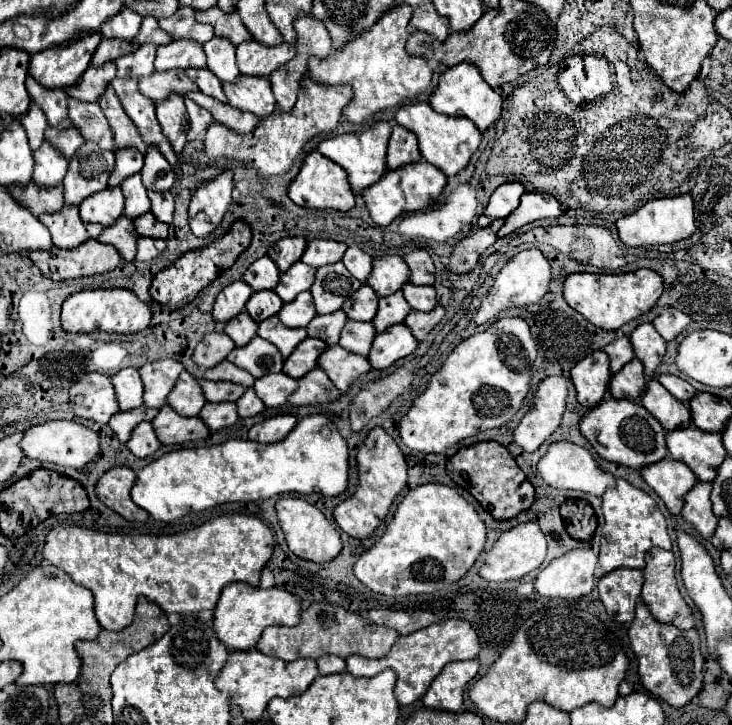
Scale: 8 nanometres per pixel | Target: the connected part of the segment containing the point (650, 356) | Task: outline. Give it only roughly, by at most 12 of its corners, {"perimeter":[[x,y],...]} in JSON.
{"perimeter":[[651,323],[631,333],[635,357],[645,373],[655,369],[665,357],[663,337]]}

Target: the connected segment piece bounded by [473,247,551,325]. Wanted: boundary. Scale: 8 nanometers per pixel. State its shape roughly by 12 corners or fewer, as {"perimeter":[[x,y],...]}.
{"perimeter":[[539,249],[517,253],[485,293],[473,321],[539,303],[551,265]]}

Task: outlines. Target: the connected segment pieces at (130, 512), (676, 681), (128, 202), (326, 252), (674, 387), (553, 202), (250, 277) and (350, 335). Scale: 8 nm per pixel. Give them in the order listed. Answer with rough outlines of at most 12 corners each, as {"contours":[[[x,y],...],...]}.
{"contours":[[[113,467],[97,481],[95,493],[127,521],[149,515],[131,501],[137,475]],[[639,603],[629,639],[641,683],[683,707],[703,685],[695,629]],[[141,175],[121,183],[125,217],[137,219],[149,211],[147,189]],[[309,241],[301,261],[319,269],[341,261],[345,243]],[[659,375],[659,383],[685,405],[697,393],[675,375]],[[525,193],[505,219],[505,237],[537,219],[555,219],[561,207],[547,193]],[[269,257],[247,269],[243,281],[253,291],[275,289],[279,269]],[[347,321],[341,347],[369,355],[377,337],[371,323]]]}

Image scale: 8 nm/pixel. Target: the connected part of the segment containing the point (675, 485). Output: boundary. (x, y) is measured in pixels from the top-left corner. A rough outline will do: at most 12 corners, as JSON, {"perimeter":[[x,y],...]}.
{"perimeter":[[675,459],[641,469],[641,475],[673,515],[697,483]]}

